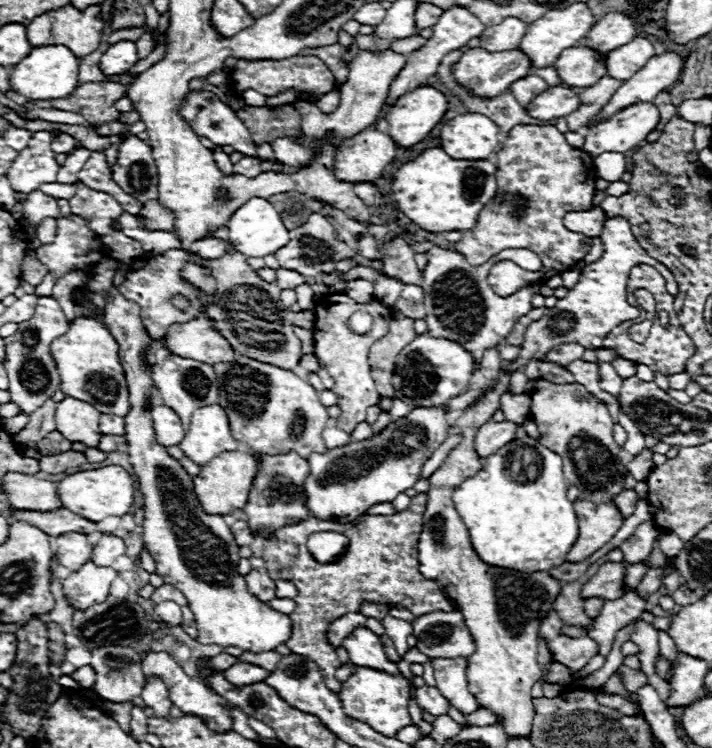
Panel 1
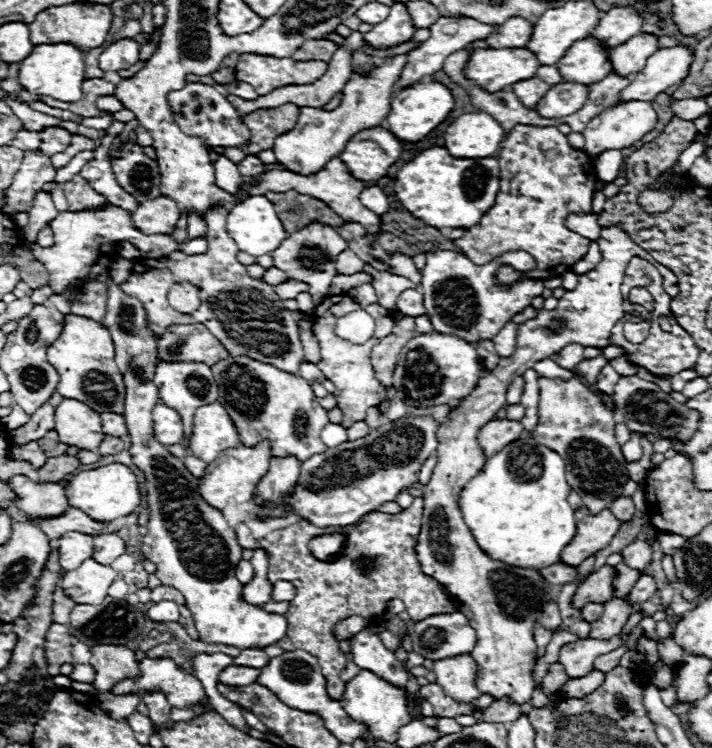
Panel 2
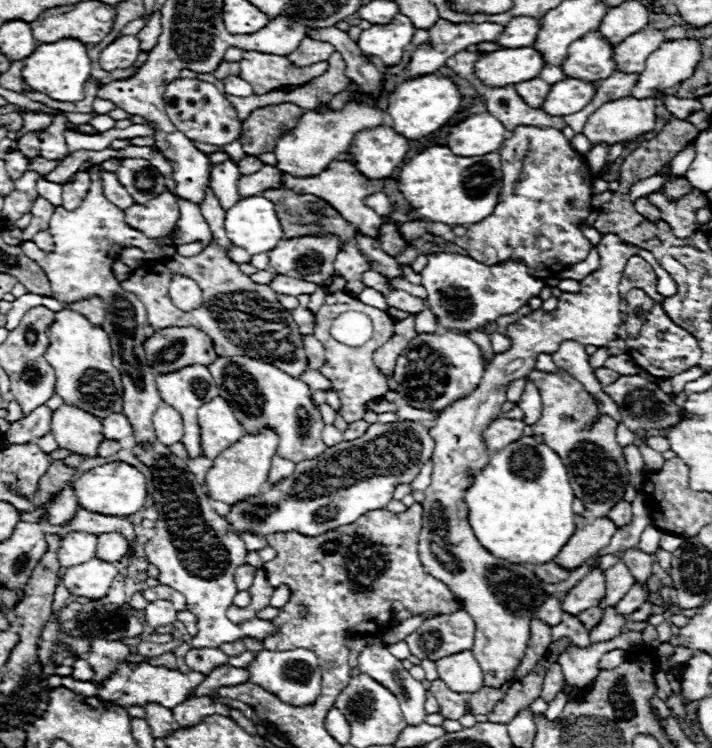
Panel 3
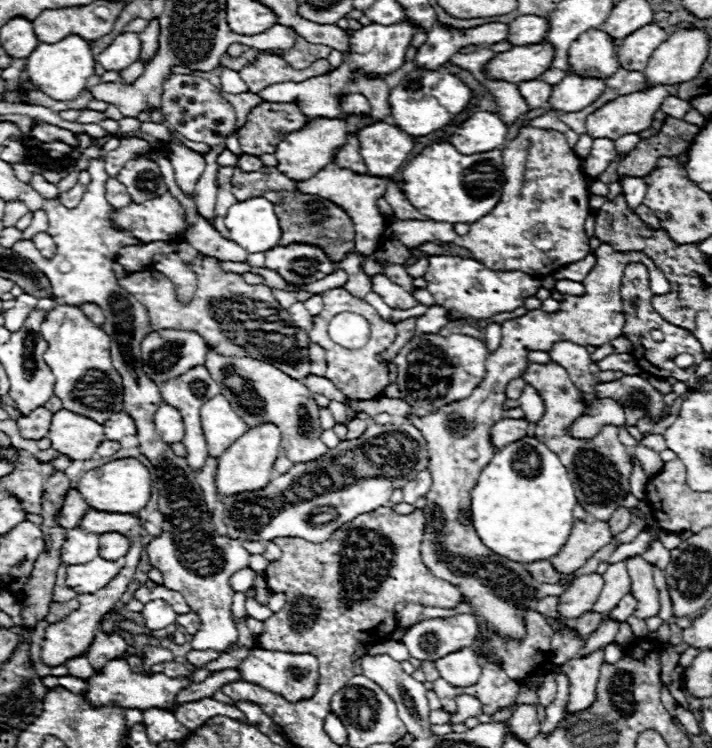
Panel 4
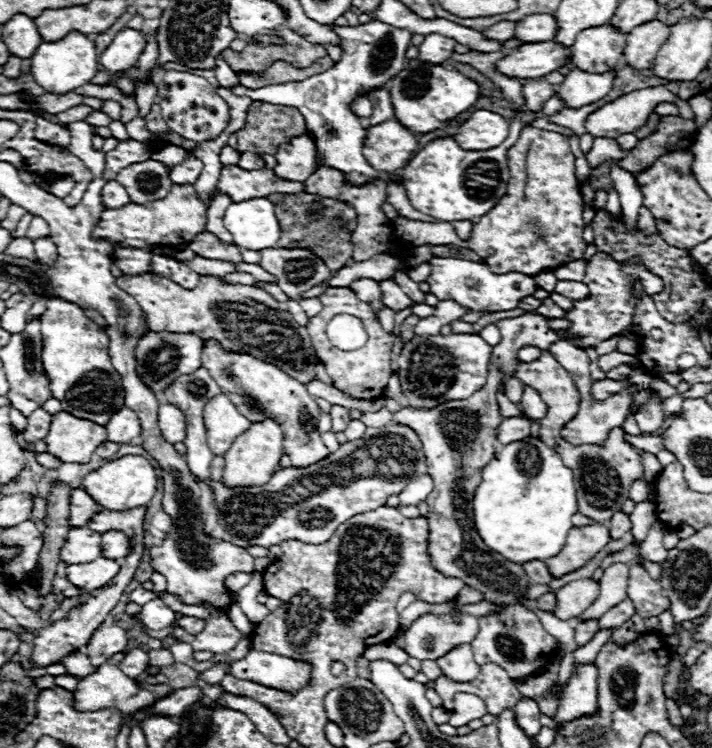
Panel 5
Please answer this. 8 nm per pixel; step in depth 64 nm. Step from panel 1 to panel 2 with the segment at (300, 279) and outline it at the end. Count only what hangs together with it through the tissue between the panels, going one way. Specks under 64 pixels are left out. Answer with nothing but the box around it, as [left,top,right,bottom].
[260,267,289,285]

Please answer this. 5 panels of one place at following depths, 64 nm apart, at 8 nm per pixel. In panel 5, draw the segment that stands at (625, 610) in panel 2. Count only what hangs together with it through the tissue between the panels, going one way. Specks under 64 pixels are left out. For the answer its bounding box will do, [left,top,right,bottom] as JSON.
[574,630,612,666]

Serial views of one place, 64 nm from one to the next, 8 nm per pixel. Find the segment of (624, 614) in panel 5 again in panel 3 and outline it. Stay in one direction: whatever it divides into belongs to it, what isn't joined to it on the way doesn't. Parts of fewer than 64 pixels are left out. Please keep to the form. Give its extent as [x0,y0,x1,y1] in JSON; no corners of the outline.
[616,584,646,616]

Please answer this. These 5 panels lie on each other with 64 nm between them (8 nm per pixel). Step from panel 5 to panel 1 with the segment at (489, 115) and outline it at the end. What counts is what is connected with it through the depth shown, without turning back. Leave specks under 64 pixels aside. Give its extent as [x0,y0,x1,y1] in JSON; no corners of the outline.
[440,114,501,160]

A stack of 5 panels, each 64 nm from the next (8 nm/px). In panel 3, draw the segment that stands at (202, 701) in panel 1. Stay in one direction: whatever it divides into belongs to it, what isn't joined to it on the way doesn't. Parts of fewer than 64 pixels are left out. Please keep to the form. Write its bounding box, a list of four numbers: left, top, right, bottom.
[96,662,204,710]

